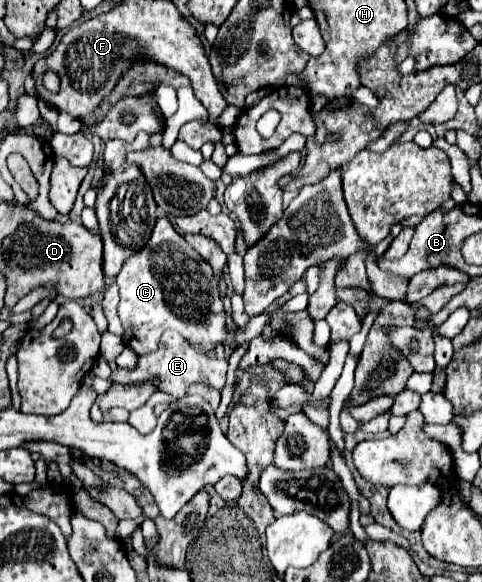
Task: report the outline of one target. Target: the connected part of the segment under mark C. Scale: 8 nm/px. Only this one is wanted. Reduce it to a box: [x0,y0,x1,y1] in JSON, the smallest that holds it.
[116,218,226,354]

